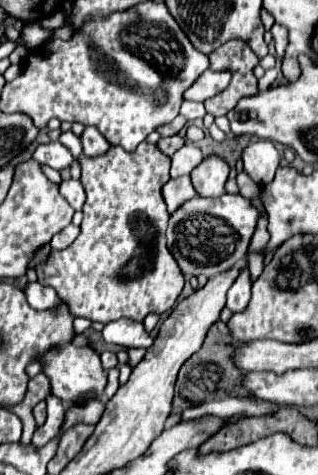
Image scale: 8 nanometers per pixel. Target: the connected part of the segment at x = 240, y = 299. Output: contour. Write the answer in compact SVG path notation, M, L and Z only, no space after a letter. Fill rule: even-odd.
M249 265L243 267L243 271L239 273L239 277L235 279L235 283L231 285L229 293L227 293L227 307L235 313L235 311L243 311L247 307L251 299L251 273L249 273Z

